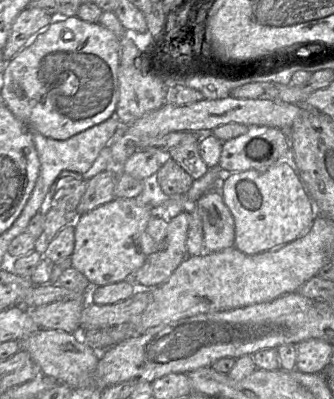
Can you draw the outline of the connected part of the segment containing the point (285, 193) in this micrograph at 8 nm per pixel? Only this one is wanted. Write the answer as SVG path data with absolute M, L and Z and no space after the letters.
M277 162L266 172L225 173L217 190L234 219L234 246L244 254L276 250L310 232L316 205L304 190L297 173L286 162Z

